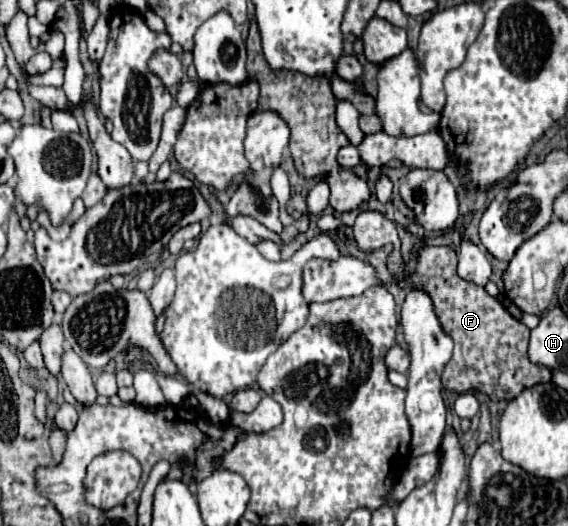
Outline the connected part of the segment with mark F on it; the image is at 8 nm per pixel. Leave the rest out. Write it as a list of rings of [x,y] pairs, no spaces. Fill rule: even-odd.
[[[422,245],[416,253],[414,271],[406,279],[402,277],[398,285],[428,293],[444,333],[454,341],[454,355],[442,373],[442,385],[448,391],[468,393],[472,389],[488,395],[492,401],[512,401],[522,389],[552,379],[550,369],[538,367],[528,359],[526,349],[530,329],[514,319],[496,297],[486,293],[484,287],[456,275],[456,253],[450,247]]]

